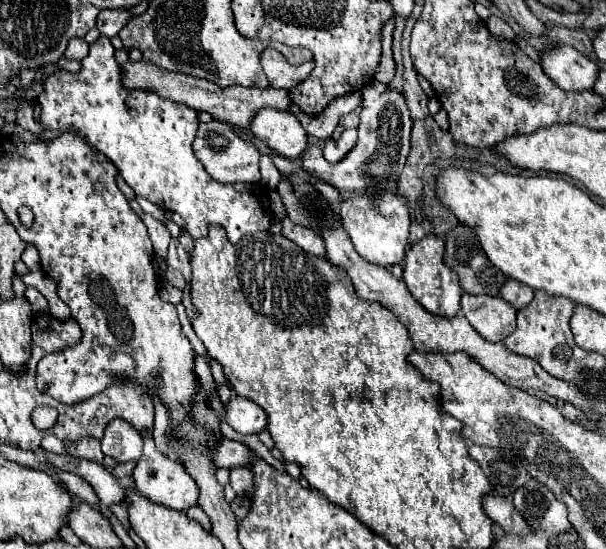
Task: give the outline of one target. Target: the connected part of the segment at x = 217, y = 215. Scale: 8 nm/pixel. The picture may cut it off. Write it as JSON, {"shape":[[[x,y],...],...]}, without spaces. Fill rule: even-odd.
{"shape":[[[100,35],[96,43],[90,45],[90,55],[84,59],[84,75],[68,73],[64,69],[56,69],[52,75],[44,79],[44,89],[38,97],[40,105],[40,123],[46,131],[78,131],[82,133],[90,145],[104,153],[120,171],[122,179],[136,191],[136,195],[146,197],[154,205],[164,211],[178,213],[186,221],[186,229],[194,239],[206,237],[208,227],[220,225],[226,231],[228,241],[238,243],[244,235],[256,231],[268,231],[272,225],[272,213],[268,205],[268,189],[264,185],[222,185],[208,177],[202,163],[192,153],[192,141],[198,129],[198,111],[188,109],[188,105],[180,105],[168,99],[162,99],[158,93],[150,89],[124,89],[120,81],[122,67],[116,63],[114,47],[108,37]]]}

